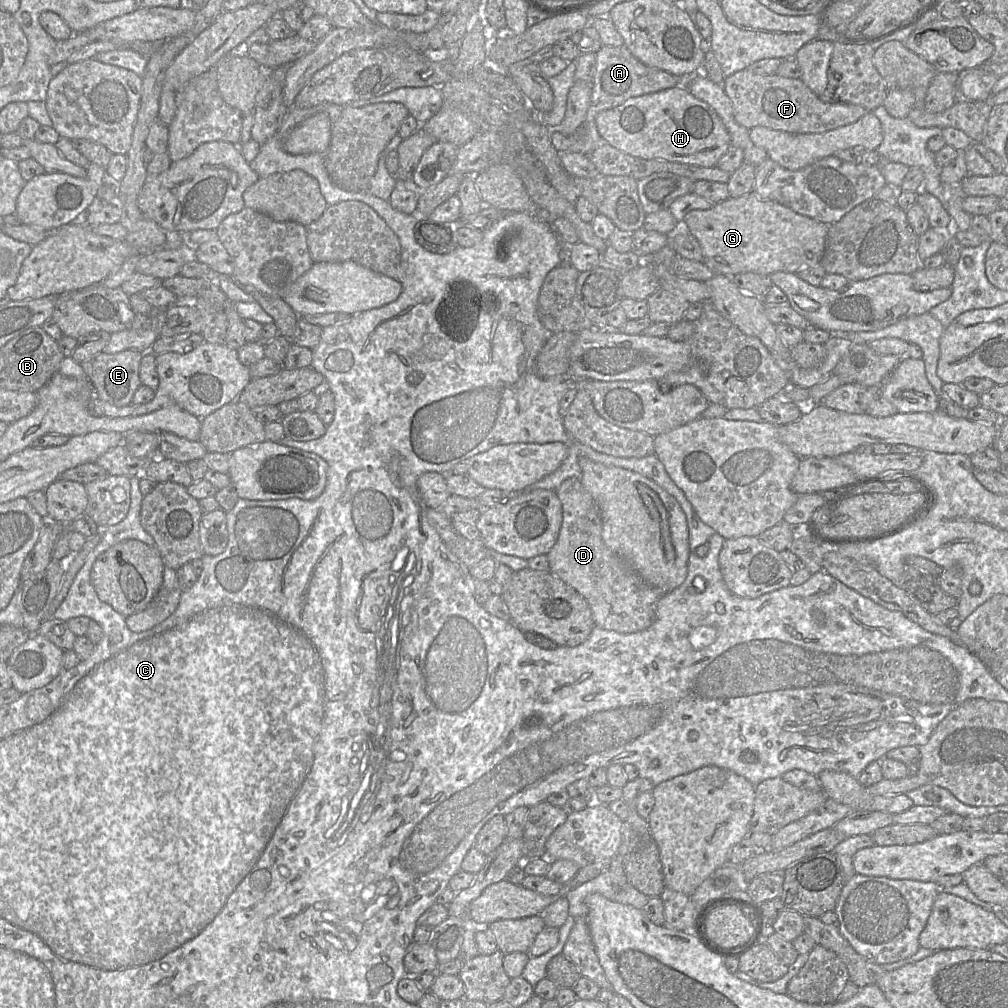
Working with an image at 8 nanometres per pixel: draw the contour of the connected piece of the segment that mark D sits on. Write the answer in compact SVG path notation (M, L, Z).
M571 477L564 480L555 492L562 504L562 525L556 543L547 553L549 571L585 598L591 608L596 627L621 634L647 629L653 623L657 603L665 593L648 585L626 560L605 545L599 508L584 489L580 478Z

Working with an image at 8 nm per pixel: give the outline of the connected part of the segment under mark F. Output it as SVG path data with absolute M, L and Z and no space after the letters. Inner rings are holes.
M748 68L726 77L722 86L732 102L735 121L749 130L761 126L791 134L825 133L854 123L868 113L859 105L822 101L800 78L758 75Z

